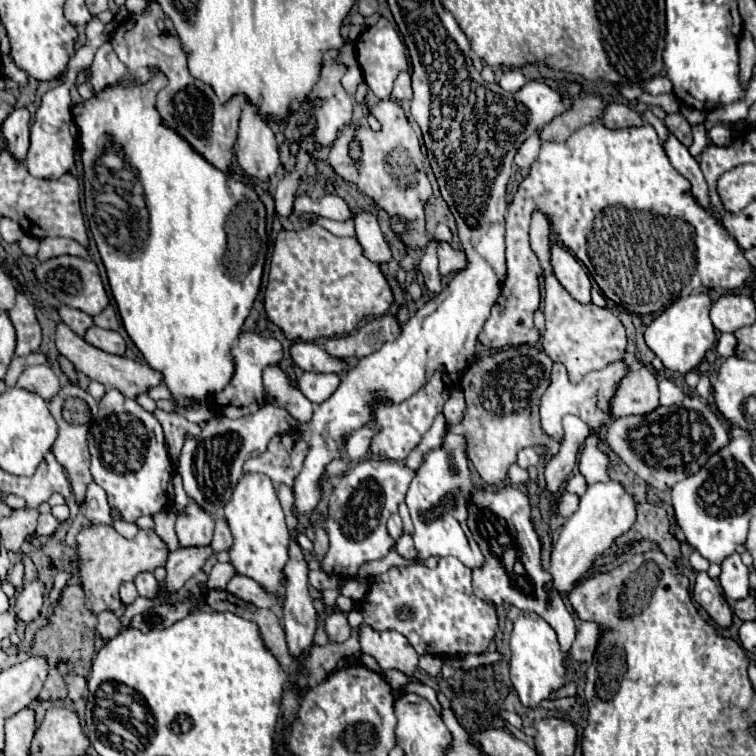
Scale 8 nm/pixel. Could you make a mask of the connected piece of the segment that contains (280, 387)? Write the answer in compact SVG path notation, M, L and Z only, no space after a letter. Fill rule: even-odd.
M271 364L263 372L263 386L265 386L265 398L273 406L285 408L293 420L299 424L311 422L313 416L313 404L297 390L297 386L291 384L291 380L285 376L279 364Z

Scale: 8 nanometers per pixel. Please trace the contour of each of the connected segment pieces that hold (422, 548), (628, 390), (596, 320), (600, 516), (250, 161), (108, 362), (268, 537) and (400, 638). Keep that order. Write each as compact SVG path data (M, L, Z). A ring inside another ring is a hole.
M447 428L443 436L443 444L425 456L423 464L415 472L415 478L405 498L415 526L413 540L415 540L415 548L419 550L417 558L455 556L471 570L483 568L485 564L483 552L475 544L471 530L467 528L467 516L469 516L467 504L473 492L475 492L475 482L467 458L467 440L465 436L455 434Z
M633 354L623 358L629 366L629 376L621 380L615 396L611 398L611 414L617 416L645 416L659 408L657 378Z
M541 212L533 214L531 220L531 248L539 256L543 270L545 270L545 298L543 298L543 312L545 312L545 332L541 338L543 350L553 362L561 362L567 368L571 382L581 382L593 370L603 370L607 364L621 360L627 352L627 336L625 328L619 318L609 308L599 308L595 304L579 304L569 296L569 292L559 284L553 276L551 262L549 262L549 244L551 244L551 228L547 218Z
M609 480L605 484L603 482L591 484L587 492L581 496L577 512L567 518L557 542L553 544L547 568L547 572L551 574L549 592L551 594L571 592L575 584L585 578L595 560L603 556L611 548L611 544L633 526L633 522L635 522L633 498L623 490L619 482Z
M251 104L243 106L239 138L237 138L237 162L249 178L257 178L261 182L275 176L279 168L279 150L277 140L271 132L267 120L257 116Z
M63 322L57 324L57 350L59 354L63 354L65 358L69 358L75 368L79 372L83 372L85 376L89 376L91 380L95 382L101 382L105 386L111 386L111 388L117 388L119 392L123 392L127 398L137 398L137 394L145 392L149 386L155 386L155 384L161 384L163 376L155 370L151 370L147 364L141 364L141 362L135 362L135 360L129 360L125 356L115 356L115 354L107 354L91 344L87 344L81 336L77 336L75 332L71 332L71 328L67 328Z
M243 474L231 502L225 508L225 520L233 534L229 556L237 574L249 576L265 592L277 596L279 602L283 602L279 590L285 586L283 568L289 560L289 530L285 526L285 516L271 480L263 474Z
M367 624L361 626L361 650L377 660L381 670L399 670L405 676L413 678L419 664L419 654L411 644L407 644L407 638L399 632L375 632L373 628L367 628Z

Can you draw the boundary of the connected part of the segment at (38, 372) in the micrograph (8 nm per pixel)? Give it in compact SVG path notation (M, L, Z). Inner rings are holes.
M45 364L25 368L23 374L17 380L17 386L23 388L23 390L39 394L47 402L61 390L57 374L49 366L45 366Z

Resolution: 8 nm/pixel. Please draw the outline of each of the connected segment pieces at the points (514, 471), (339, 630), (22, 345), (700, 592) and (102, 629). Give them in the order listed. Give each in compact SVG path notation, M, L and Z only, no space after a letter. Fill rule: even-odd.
M513 464L509 468L509 480L511 480L511 484L525 484L529 480L529 474L527 474L527 470L523 470L517 464Z
M333 612L325 620L325 632L329 636L329 642L333 644L341 644L351 636L351 627L347 621L347 612Z
M17 294L15 306L9 310L9 318L17 330L17 348L15 356L27 356L35 352L41 344L41 326L35 316L33 304L25 298L25 294Z
M699 572L693 586L693 600L707 610L713 622L721 628L729 628L733 624L733 612L729 602L723 596L723 590L717 582L713 582L707 572Z
M99 612L97 614L97 636L103 640L109 640L117 636L123 630L119 624L119 618L113 612Z

